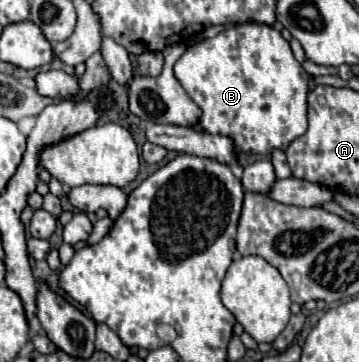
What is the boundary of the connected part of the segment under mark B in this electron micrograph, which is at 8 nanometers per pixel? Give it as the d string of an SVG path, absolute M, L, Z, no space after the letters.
M244 23L220 31L216 37L196 43L184 51L174 65L174 75L192 101L202 109L196 123L198 131L230 137L238 153L268 155L274 149L286 151L288 145L306 133L306 93L310 75L294 59L288 41L270 25Z

